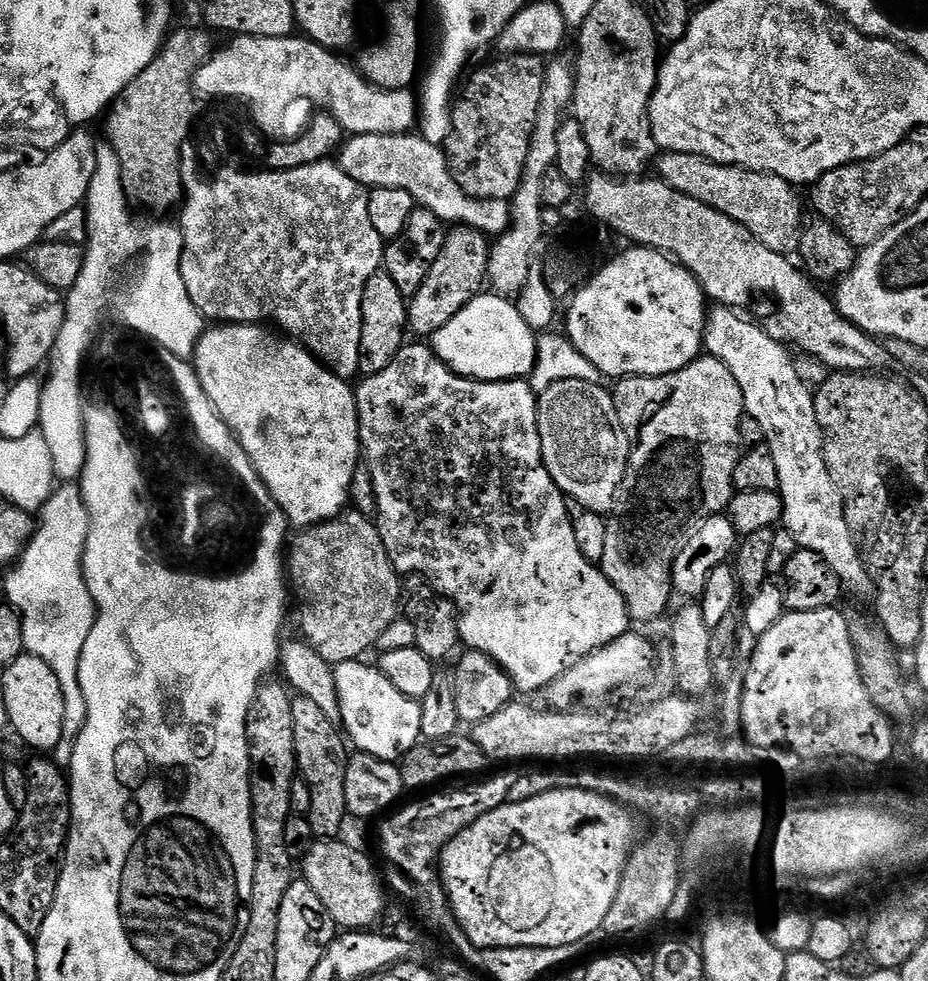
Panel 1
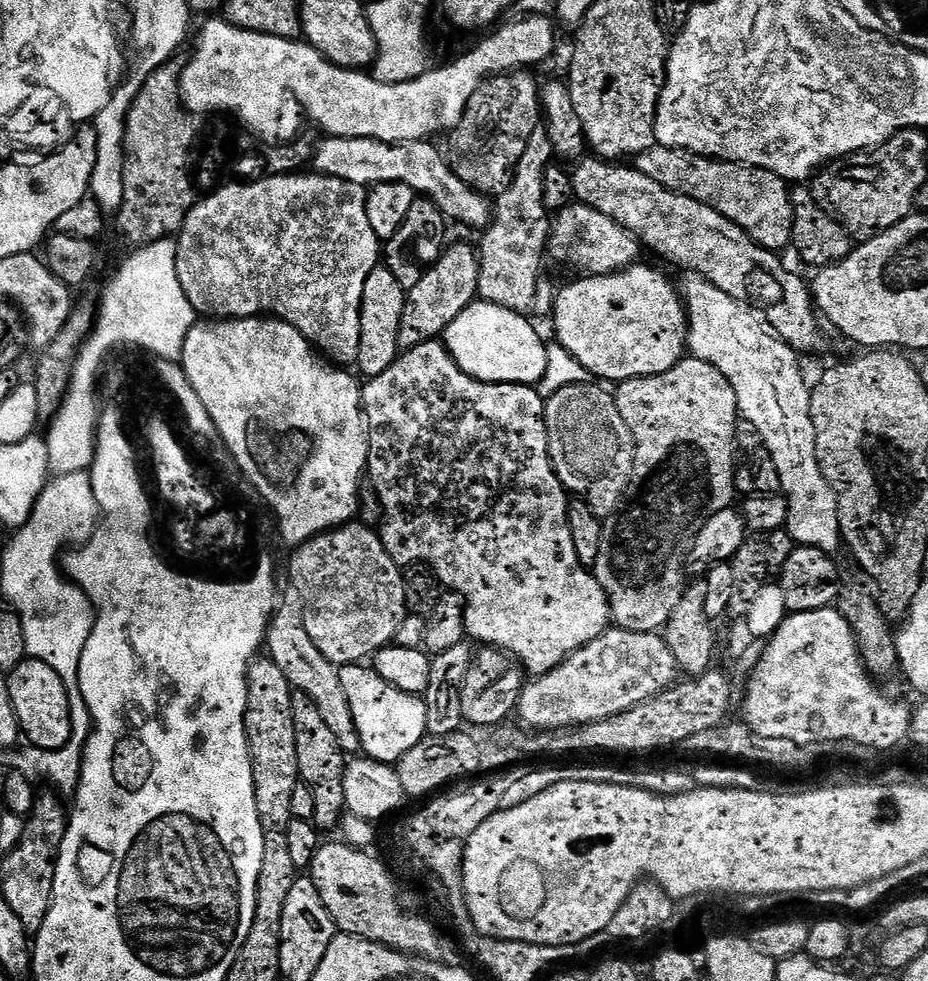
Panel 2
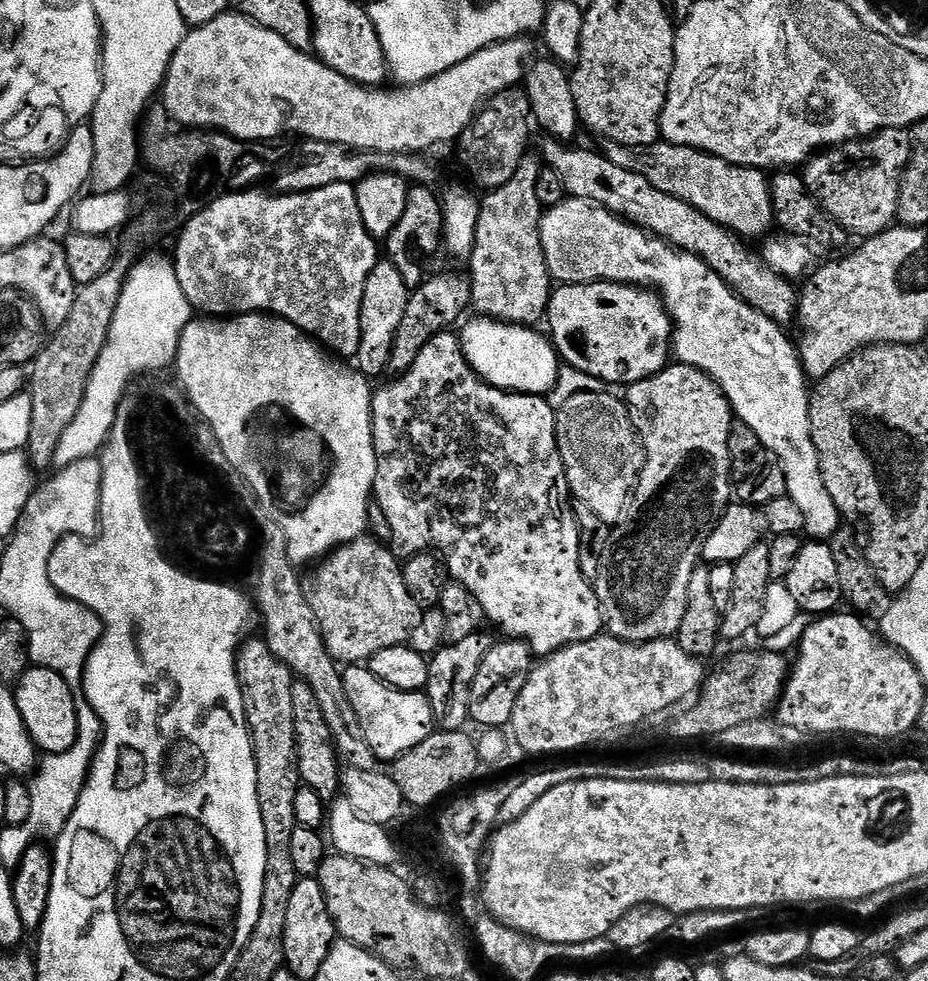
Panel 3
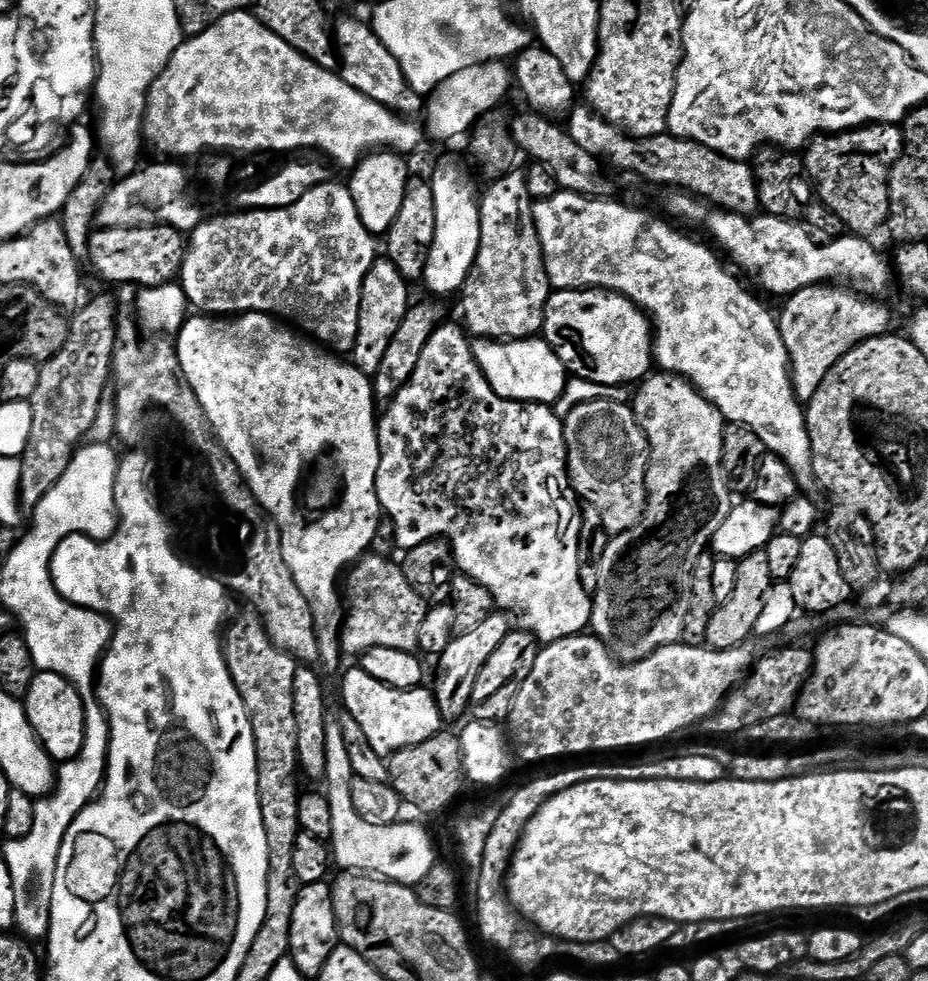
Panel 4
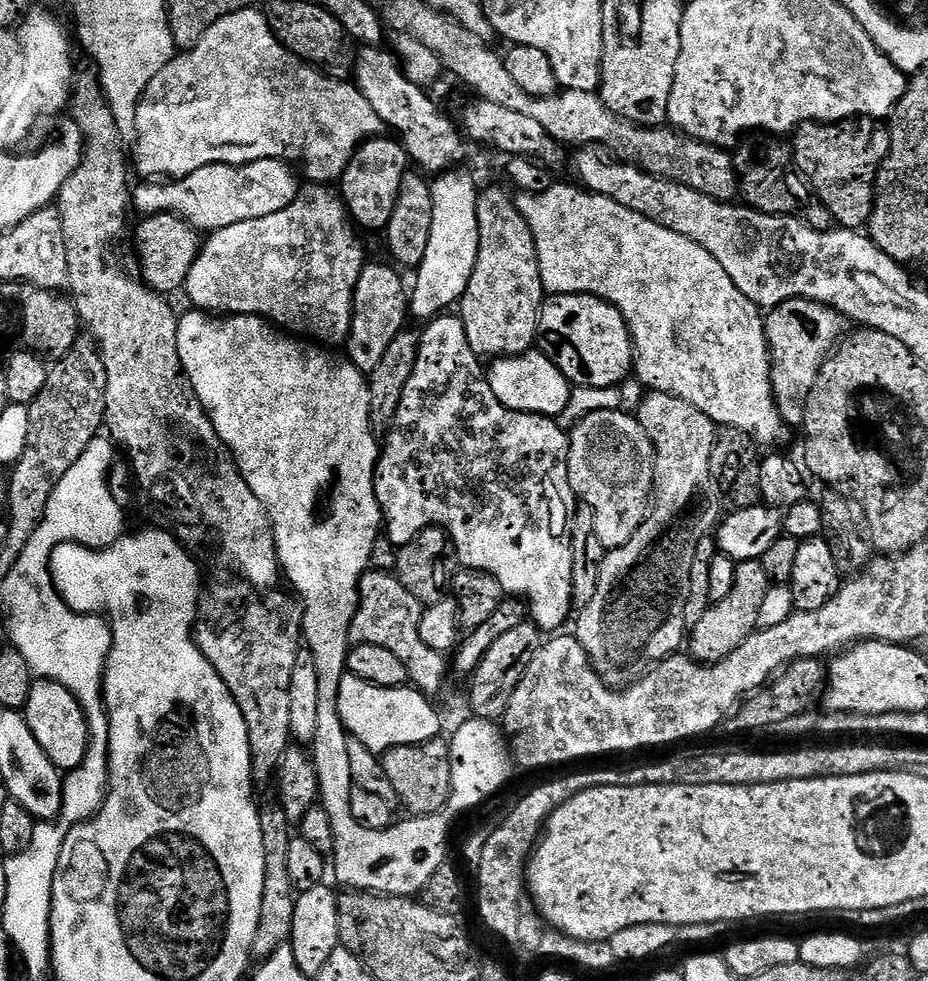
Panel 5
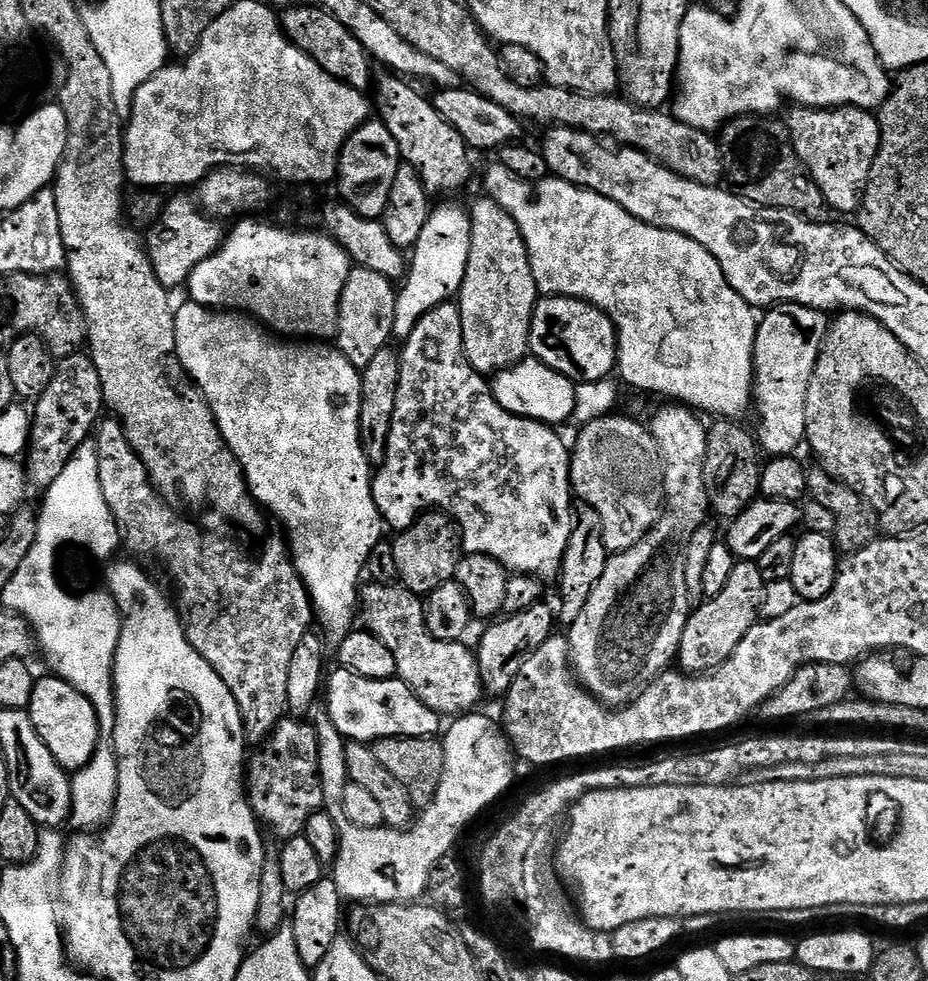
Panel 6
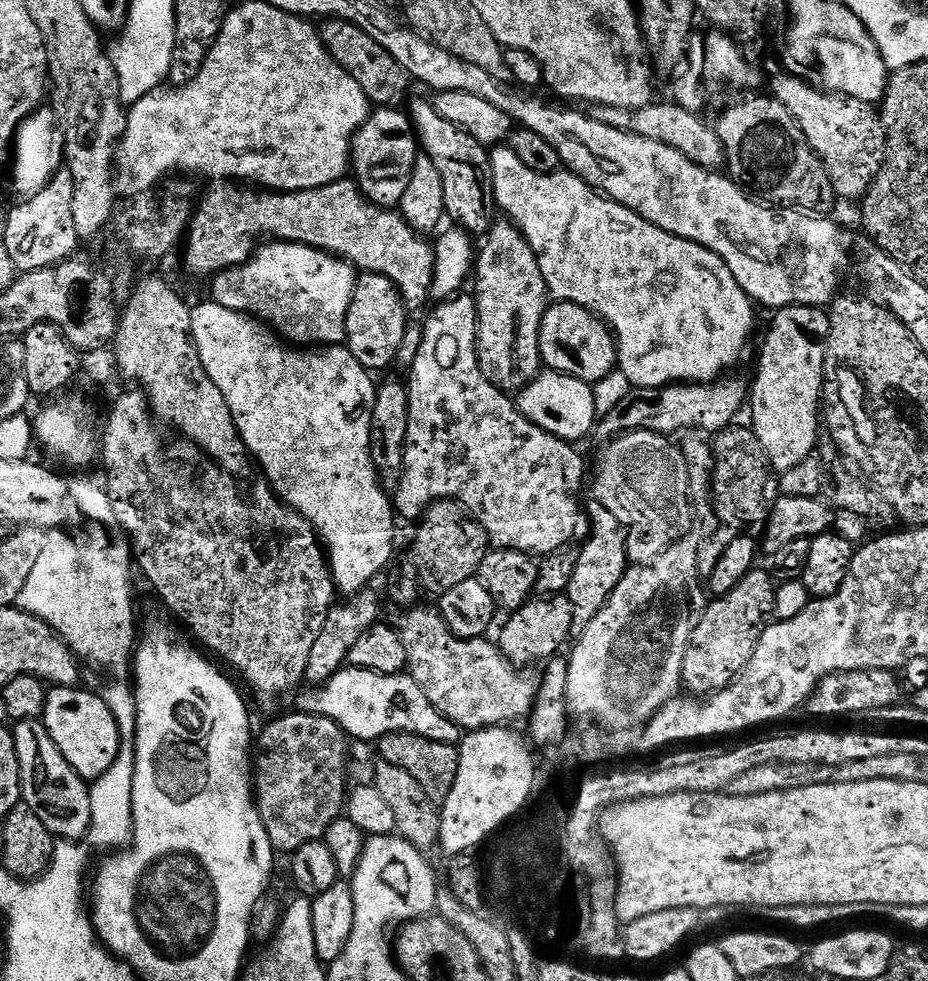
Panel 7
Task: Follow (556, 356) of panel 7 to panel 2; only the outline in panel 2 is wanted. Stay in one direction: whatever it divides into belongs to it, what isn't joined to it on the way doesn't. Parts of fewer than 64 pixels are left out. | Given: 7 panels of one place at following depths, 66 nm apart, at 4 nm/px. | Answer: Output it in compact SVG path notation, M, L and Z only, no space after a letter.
M637 262L621 272L605 276L585 275L554 296L554 317L558 343L570 352L600 382L633 380L639 376L666 374L685 359L688 347L688 310L681 293L656 268Z

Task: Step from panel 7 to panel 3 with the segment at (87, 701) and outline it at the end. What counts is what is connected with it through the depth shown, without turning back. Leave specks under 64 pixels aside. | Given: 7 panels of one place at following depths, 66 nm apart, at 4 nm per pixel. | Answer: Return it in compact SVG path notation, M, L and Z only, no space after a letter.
M29 667L28 673L14 685L14 691L22 722L41 753L65 752L74 746L78 734L77 693L60 675L49 668Z

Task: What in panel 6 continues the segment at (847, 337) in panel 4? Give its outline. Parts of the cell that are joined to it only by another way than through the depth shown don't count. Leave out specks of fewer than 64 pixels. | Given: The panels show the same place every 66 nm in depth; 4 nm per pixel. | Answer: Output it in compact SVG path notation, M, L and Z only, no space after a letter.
M777 304L763 313L760 336L756 340L758 353L758 404L764 429L758 432L758 443L769 457L790 456L796 447L805 443L808 430L808 396L812 390L812 379L816 367L830 340L830 320L819 308L807 308L801 304Z

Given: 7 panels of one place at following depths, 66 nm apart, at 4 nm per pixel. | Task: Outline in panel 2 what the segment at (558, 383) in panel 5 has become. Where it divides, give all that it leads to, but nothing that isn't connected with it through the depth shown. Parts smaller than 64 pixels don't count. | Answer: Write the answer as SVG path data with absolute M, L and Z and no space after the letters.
M473 302L469 308L462 310L454 322L445 330L442 337L443 343L448 346L448 353L454 358L454 362L466 374L470 374L476 380L487 384L527 384L536 386L546 374L547 350L549 345L536 333L534 325L528 321L527 315L506 310L502 306Z

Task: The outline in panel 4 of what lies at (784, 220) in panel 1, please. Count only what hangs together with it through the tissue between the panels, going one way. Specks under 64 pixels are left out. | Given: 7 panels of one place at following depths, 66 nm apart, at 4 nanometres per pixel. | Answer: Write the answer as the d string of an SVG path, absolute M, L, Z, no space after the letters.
M576 106L567 113L568 136L586 150L586 154L632 176L641 176L652 184L661 184L667 190L689 193L725 212L737 212L751 217L760 208L760 195L756 189L756 175L751 163L731 160L693 140L683 140L671 134L638 138L621 128L615 128L587 106Z

